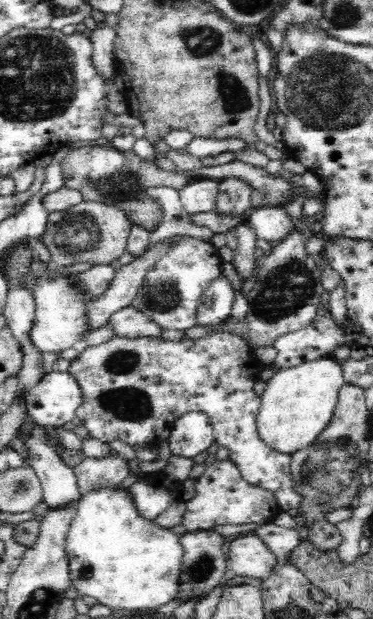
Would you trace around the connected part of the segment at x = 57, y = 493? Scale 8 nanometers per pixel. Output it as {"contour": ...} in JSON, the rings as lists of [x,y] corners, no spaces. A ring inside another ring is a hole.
{"contour":[[[30,422],[30,424],[23,424],[16,432],[16,437],[20,438],[24,446],[29,452],[29,458],[26,458],[28,466],[36,472],[40,478],[43,489],[43,501],[48,506],[48,509],[60,509],[61,506],[68,505],[70,501],[78,501],[81,499],[79,492],[78,480],[75,471],[72,467],[67,466],[62,460],[62,457],[57,453],[57,448],[51,446],[51,441],[47,435],[48,429],[44,426]]]}

